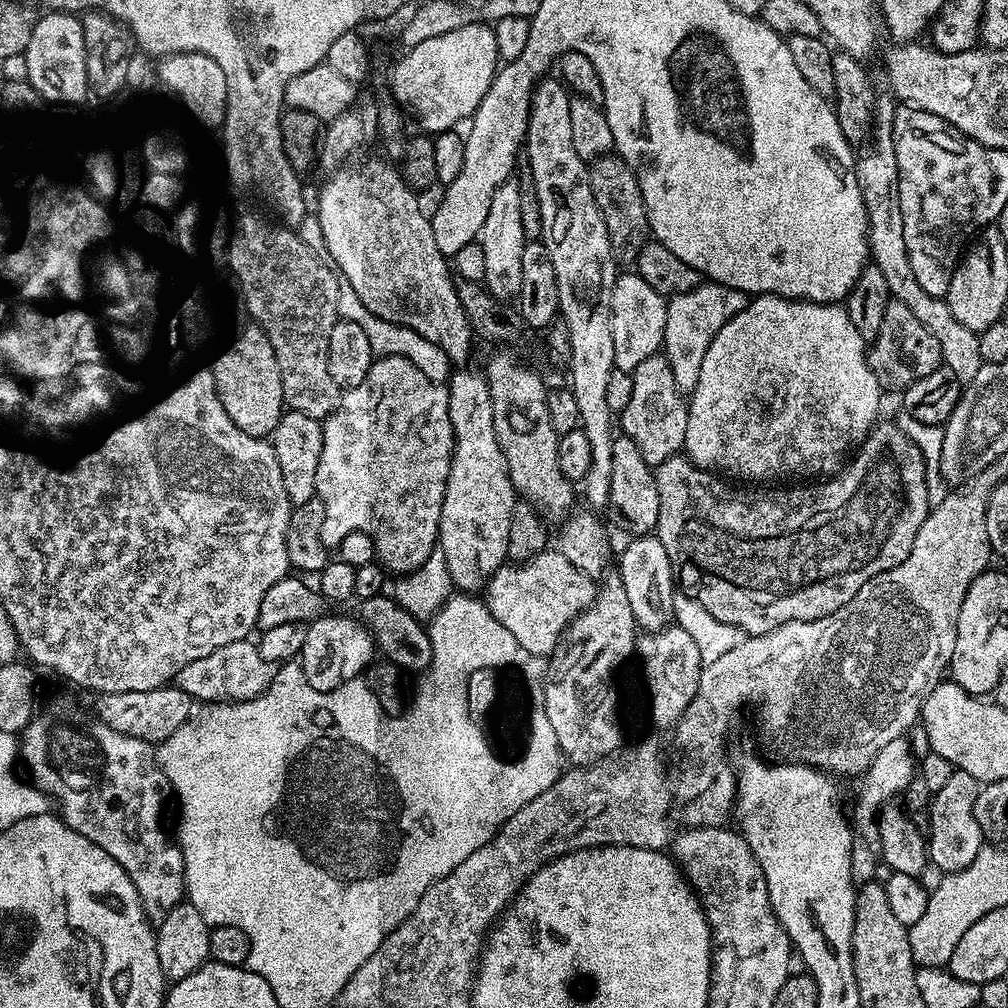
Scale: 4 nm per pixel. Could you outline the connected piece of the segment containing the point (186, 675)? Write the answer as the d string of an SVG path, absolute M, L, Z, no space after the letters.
M246 639L230 642L230 646L222 646L222 650L214 650L214 654L198 658L198 662L190 662L180 668L174 684L190 694L196 702L241 704L244 700L253 700L267 692L276 671L274 665L262 658L259 647L251 639Z

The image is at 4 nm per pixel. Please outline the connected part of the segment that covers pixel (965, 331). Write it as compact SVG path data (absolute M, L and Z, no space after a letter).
M881 95L877 99L872 122L872 135L863 145L864 153L859 153L856 156L858 190L862 194L862 202L866 206L866 218L868 219L868 254L871 263L876 264L878 270L882 270L891 299L901 300L910 309L910 314L914 314L914 318L918 318L918 322L922 322L922 326L926 326L926 330L930 330L930 334L934 334L934 338L938 338L943 367L954 370L961 385L966 385L972 381L974 374L978 374L978 370L985 363L982 358L982 350L978 350L980 337L974 330L962 326L962 322L958 322L958 318L954 318L954 314L950 314L947 299L926 294L926 290L922 290L922 285L914 279L914 269L910 266L910 254L906 250L906 234L902 231L902 206L898 202L898 158L894 154L894 138L892 137L892 123L896 109L897 105L891 95Z

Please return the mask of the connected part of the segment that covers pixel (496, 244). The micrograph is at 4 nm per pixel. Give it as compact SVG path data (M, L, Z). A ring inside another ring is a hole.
M510 178L494 190L494 199L486 213L486 222L478 237L482 254L486 257L486 274L482 281L488 293L501 302L512 302L522 290L522 250L526 243L522 230L522 190L520 181Z

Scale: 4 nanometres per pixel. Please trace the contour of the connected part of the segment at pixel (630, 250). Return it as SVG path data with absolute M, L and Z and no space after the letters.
M615 154L600 156L591 161L588 177L594 190L594 202L606 222L606 234L610 238L612 254L621 265L631 265L642 246L650 239L648 211L642 198L642 186L638 186L634 170L630 170L628 163Z

